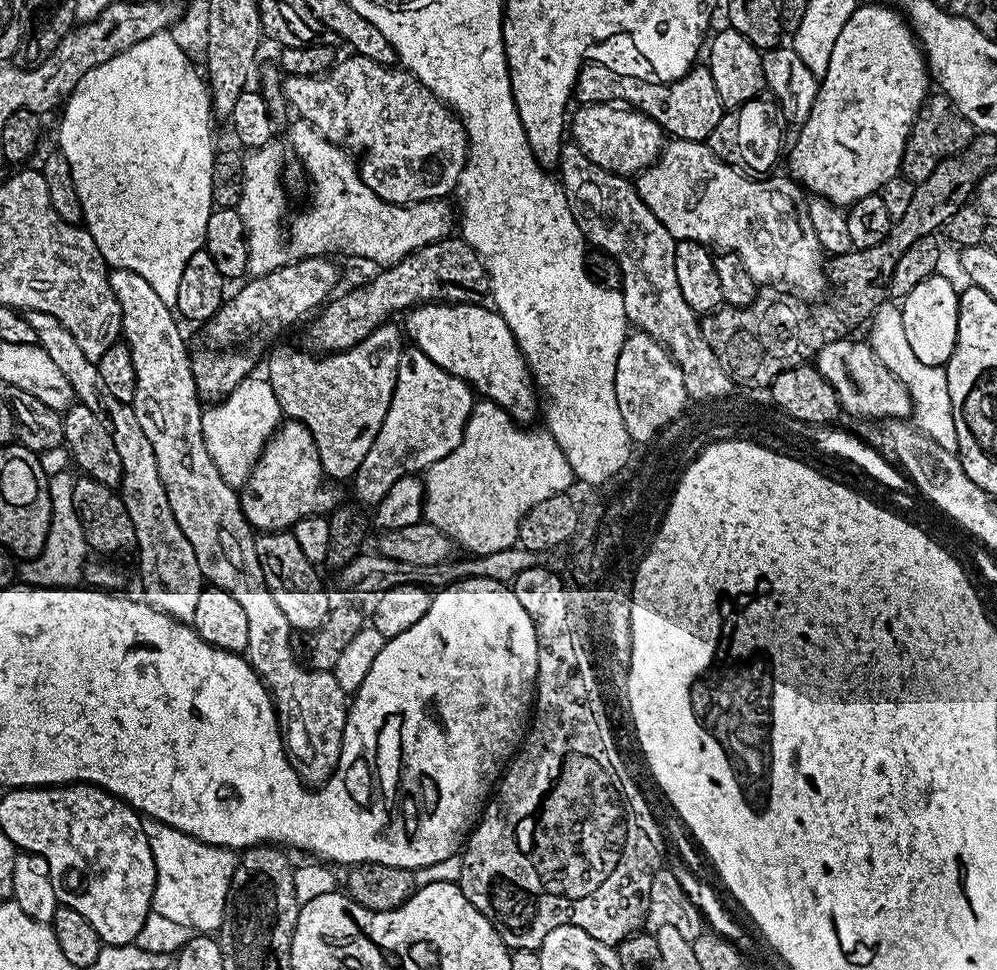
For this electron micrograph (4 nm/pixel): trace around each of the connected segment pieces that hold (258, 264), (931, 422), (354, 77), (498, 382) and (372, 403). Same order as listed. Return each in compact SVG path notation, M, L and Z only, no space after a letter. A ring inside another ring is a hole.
M276 146L257 148L244 161L245 186L238 211L248 235L247 275L265 276L289 263L288 248L280 241L280 219L284 216L284 188L280 185L280 152Z
M885 302L876 310L876 315L870 321L872 337L870 343L874 354L908 387L908 393L912 399L912 415L915 427L922 434L926 434L942 450L956 452L958 446L958 430L954 430L954 414L950 406L950 390L946 382L946 367L926 366L926 362L918 362L914 358L914 350L910 341L906 339L906 326L902 326L901 305L896 302ZM892 303L892 304L891 304Z
M348 54L348 57L341 59L332 65L327 72L320 73L319 76L290 76L285 75L282 80L282 91L285 101L296 111L295 115L299 119L304 120L308 124L314 126L314 130L318 130L323 136L336 144L340 148L347 149L353 157L358 158L358 167L362 182L366 182L366 186L370 186L370 190L374 190L374 194L378 194L378 198L382 198L387 204L416 204L420 200L438 200L445 194L457 187L460 183L460 175L464 169L464 163L468 160L468 131L464 128L464 121L452 111L449 105L445 104L434 95L431 90L417 76L413 76L411 72L400 66L389 66L379 64L378 62L370 62L370 58L362 58L355 54Z
M483 303L475 304L422 304L407 313L408 321L402 324L403 331L410 337L411 343L430 358L438 362L442 370L462 378L483 399L492 400L499 408L505 408L517 422L532 422L536 416L536 396L538 388L534 383L532 371L528 369L526 358L520 352L520 343L514 338L510 326L500 317L495 307L483 308Z
M392 322L379 324L369 336L362 338L362 342L346 352L316 355L308 350L299 352L296 348L271 349L273 352L268 360L266 379L278 398L281 413L287 419L302 422L310 430L318 446L318 458L322 462L324 475L333 481L348 482L355 477L358 466L362 466L362 458L366 458L370 446L374 446L374 438L378 438L378 430L382 430L382 422L392 405L398 362L406 351L405 337L401 329L397 325L396 329L394 325Z

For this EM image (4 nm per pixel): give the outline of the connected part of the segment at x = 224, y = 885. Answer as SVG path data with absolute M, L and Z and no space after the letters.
M144 820L144 833L150 842L156 867L152 911L176 919L196 934L212 934L222 926L228 891L234 878L237 853L214 846L156 820Z

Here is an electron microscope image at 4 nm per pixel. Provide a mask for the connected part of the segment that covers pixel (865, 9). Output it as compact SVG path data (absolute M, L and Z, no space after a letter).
M861 3L854 10L854 14L850 14L846 26L842 26L842 34L838 34L838 42L834 42L834 51L830 53L830 66L826 70L826 74L819 77L818 80L814 106L810 110L810 118L806 123L799 125L797 132L800 133L797 134L796 141L792 144L792 153L788 156L788 164L792 167L791 179L799 182L805 189L808 187L809 193L823 196L825 200L837 206L847 206L853 204L858 198L866 198L879 193L881 186L900 172L900 163L902 162L902 154L908 141L908 135L914 126L920 108L930 95L928 84L930 88L928 62L913 33L912 25L895 7L889 6L887 8L884 4Z

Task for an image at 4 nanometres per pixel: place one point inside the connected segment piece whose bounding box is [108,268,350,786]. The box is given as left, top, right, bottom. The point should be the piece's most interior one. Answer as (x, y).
(312, 709)

